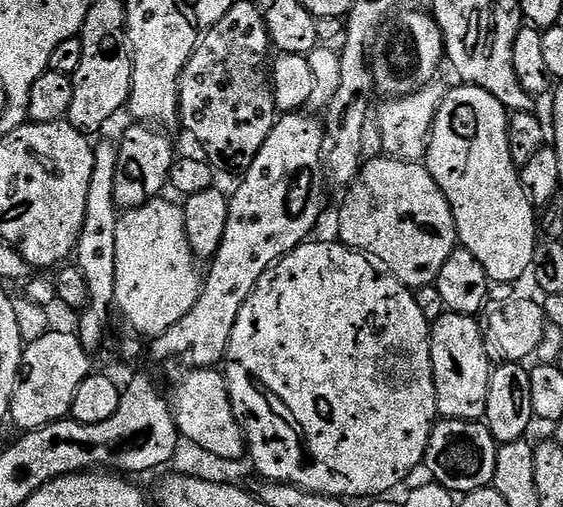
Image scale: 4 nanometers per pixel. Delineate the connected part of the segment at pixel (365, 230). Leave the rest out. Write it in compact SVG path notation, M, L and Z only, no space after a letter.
M381 157L374 158L371 162L370 159L363 161L361 170L345 191L346 199L343 200L342 211L338 214L337 237L343 246L361 251L375 263L383 262L393 278L410 290L433 286L437 283L440 268L444 268L448 256L452 256L452 252L460 246L452 208L425 165L405 162L402 158Z

